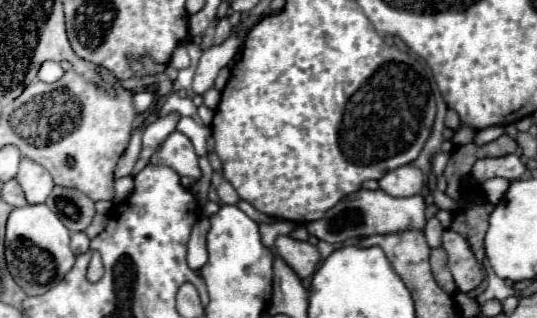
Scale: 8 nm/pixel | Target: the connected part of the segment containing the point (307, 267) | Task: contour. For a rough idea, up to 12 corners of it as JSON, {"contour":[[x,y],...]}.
{"contour":[[280,235],[274,251],[308,279],[320,261],[308,241]]}

